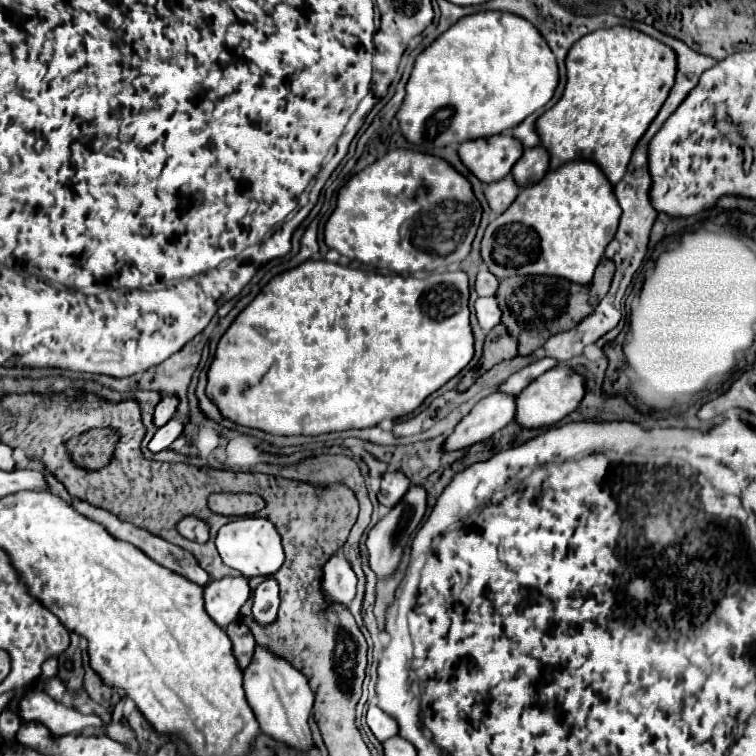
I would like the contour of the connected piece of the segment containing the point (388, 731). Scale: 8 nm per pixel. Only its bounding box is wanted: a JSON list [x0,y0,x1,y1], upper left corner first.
[367,706,397,742]

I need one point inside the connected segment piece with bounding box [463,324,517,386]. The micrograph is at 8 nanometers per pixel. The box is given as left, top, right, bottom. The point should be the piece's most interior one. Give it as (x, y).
(499, 346)

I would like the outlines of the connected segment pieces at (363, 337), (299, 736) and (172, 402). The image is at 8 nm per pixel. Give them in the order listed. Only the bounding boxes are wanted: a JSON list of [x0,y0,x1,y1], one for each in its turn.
[[205,260,473,436],[243,646,313,752],[153,396,177,428]]

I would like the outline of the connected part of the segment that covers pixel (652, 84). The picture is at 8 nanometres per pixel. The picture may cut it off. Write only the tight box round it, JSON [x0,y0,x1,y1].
[535,28,675,186]

